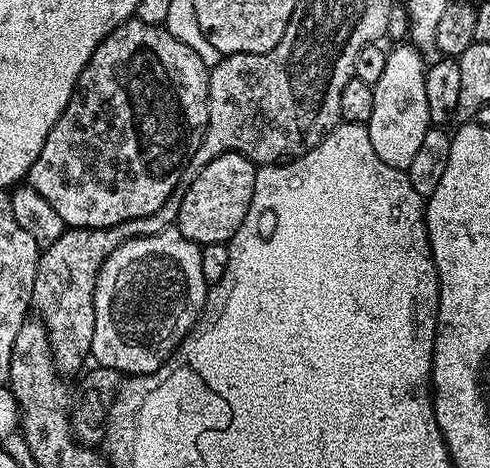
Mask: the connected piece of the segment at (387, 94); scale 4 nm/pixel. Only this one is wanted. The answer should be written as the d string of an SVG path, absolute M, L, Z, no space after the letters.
M397 43L385 54L383 76L375 83L375 107L371 110L371 119L367 123L371 135L371 147L375 147L375 155L387 163L387 167L395 167L407 171L411 167L411 159L415 159L419 151L419 143L423 143L423 135L431 127L427 111L427 87L425 86L425 70L427 62L420 50L409 43Z

